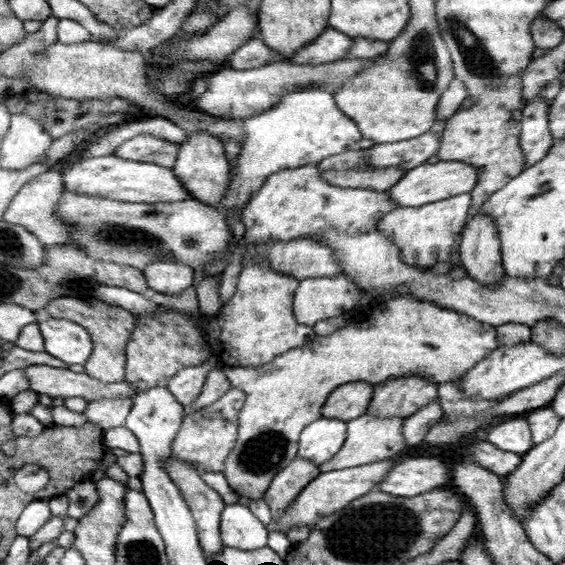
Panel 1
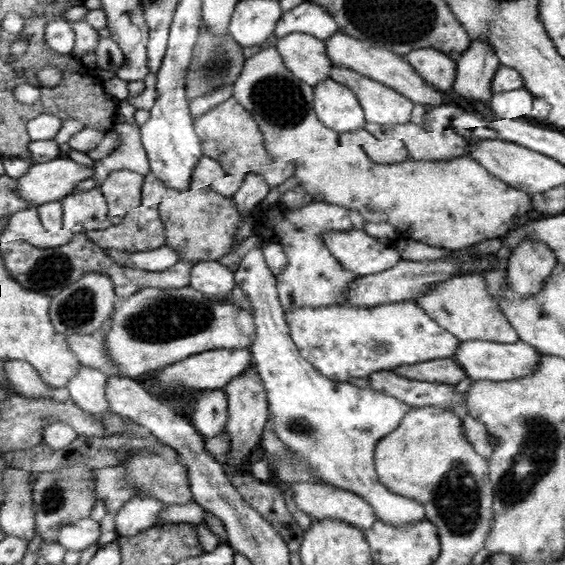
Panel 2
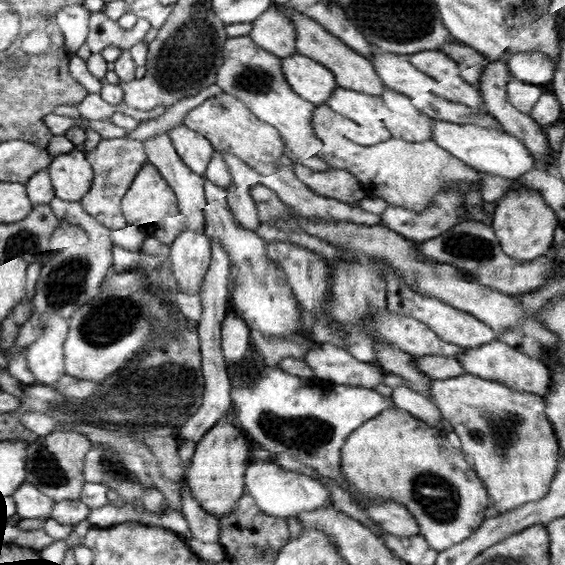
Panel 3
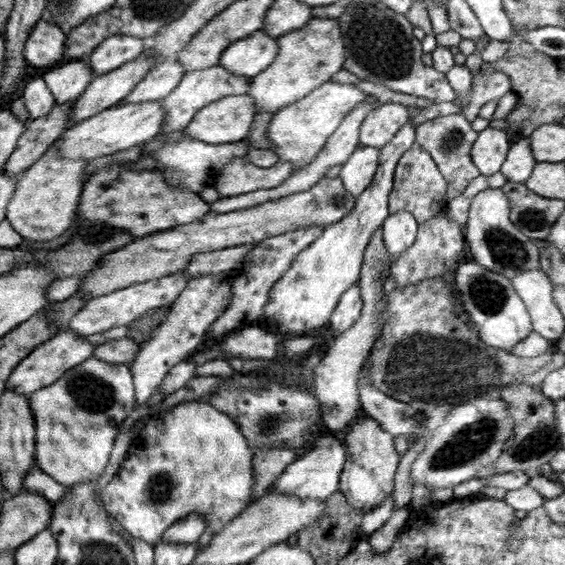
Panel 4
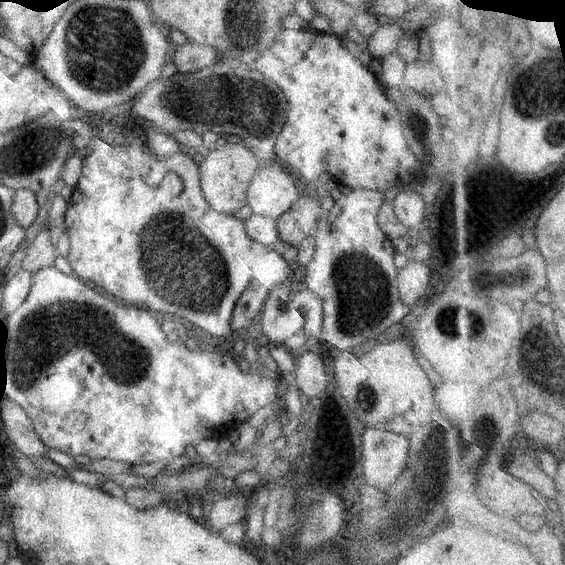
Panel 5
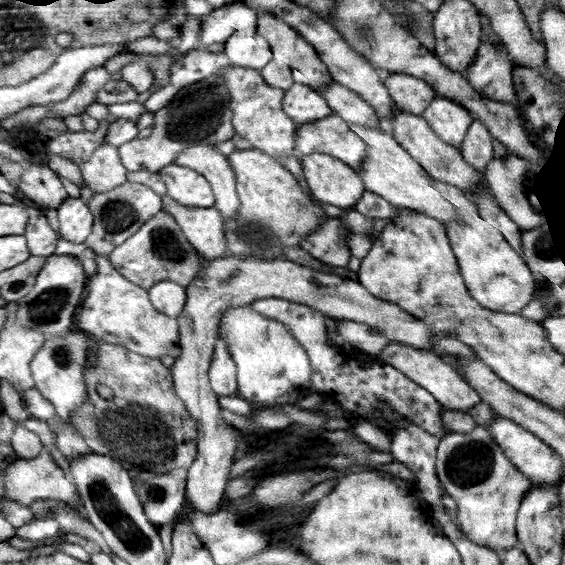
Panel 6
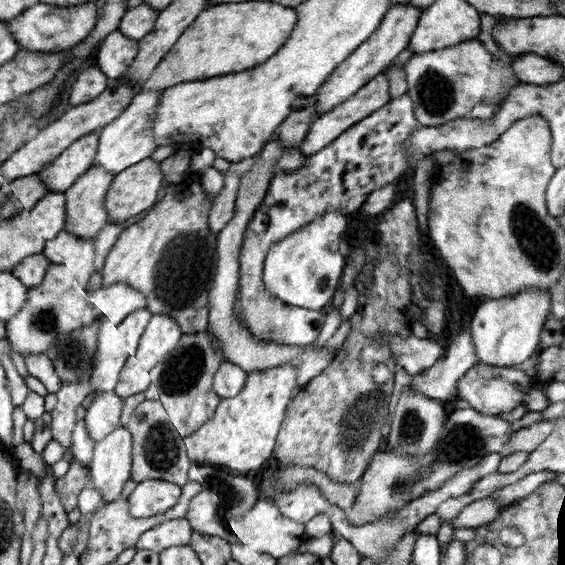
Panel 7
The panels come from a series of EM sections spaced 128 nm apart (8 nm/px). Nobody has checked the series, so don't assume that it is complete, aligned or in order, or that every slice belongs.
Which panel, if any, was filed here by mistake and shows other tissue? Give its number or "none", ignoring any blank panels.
5

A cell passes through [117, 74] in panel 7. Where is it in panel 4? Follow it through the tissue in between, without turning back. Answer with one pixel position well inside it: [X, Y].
[67, 81]

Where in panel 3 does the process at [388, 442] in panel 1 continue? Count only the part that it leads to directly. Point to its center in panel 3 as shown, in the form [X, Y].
[356, 73]

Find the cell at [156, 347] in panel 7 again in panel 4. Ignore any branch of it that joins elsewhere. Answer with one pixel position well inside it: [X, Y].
[357, 172]

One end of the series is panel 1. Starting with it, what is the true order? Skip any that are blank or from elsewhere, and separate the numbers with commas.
1, 2, 3, 4, 6, 7

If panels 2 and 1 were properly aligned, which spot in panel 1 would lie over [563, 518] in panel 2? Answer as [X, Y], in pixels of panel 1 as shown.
[523, 31]

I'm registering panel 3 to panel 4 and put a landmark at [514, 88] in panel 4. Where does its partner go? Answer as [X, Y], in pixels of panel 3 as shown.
[49, 110]

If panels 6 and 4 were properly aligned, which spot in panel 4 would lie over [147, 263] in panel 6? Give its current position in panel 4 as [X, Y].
[421, 193]

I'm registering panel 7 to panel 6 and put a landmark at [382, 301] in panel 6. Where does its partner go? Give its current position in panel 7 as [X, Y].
[261, 146]

